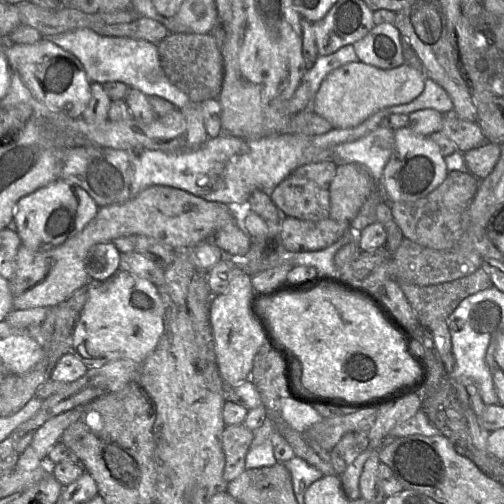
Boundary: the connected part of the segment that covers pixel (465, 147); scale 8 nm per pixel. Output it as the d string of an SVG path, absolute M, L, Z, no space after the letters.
M444 113L441 131L455 143L457 151L467 152L486 142L477 122L462 120L454 113Z

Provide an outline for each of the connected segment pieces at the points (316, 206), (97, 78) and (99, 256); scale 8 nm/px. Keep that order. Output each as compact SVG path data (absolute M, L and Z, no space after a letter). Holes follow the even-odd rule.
M332 161L309 163L298 167L279 183L270 193L270 198L284 217L319 221L329 217L329 186L336 174L337 165Z
M78 29L42 38L50 40L65 51L73 54L83 65L90 83L94 82L103 84L106 82L121 82L126 84L129 88L141 91L146 96L158 96L166 99L180 110L185 109L190 103L188 96L173 85L166 77L160 65L158 44L156 43L129 37L103 36L89 29ZM149 73L155 74L155 78L149 79Z
M99 243L88 251L85 270L91 281L106 281L120 270L120 252L112 243Z

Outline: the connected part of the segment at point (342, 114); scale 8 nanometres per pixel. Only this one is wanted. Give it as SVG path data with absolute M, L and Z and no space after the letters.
M361 61L345 64L327 75L313 96L309 109L326 119L334 129L353 128L381 109L406 104L424 90L426 76L408 64L381 69Z

